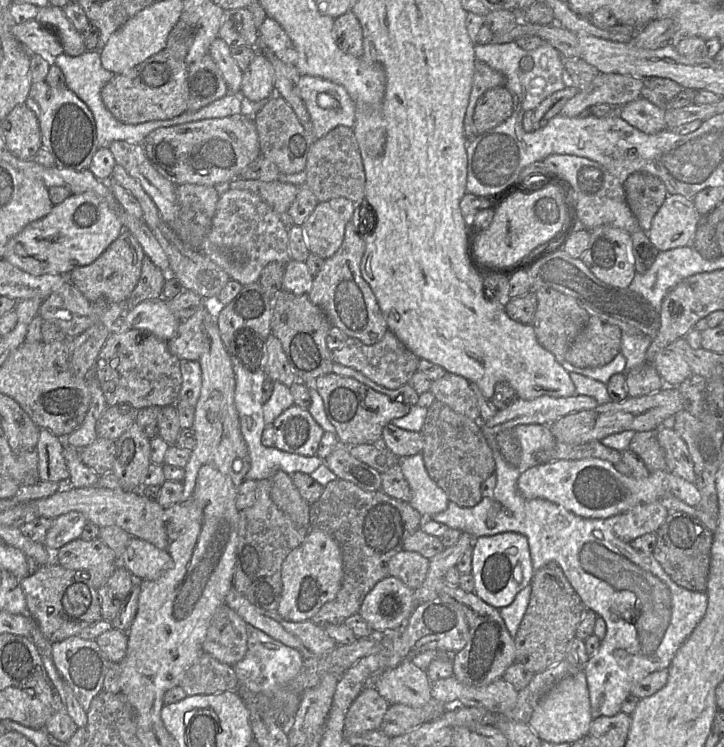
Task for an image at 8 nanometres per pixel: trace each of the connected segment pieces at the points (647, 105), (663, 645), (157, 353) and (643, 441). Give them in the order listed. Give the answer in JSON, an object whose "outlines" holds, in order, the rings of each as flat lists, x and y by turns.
{"outlines":[[[643,97,621,107,620,117,646,134,655,134,666,128,665,110]],[[486,434,486,440,495,461,497,481,493,495,482,497,473,507,460,507,450,501,446,510,430,519,468,533,474,539,504,532,520,533,527,537,534,572,550,561,557,563,586,608,596,612,606,623,606,635,601,640,599,650,589,657,583,671,587,679,592,718,614,716,621,711,623,701,636,683,654,671,668,669,679,648,705,615,708,606,707,593,694,592,679,586,652,553,636,550,629,542,617,537,613,527,620,514,603,519,583,518,548,500,525,498,517,487,521,474,519,469,505,461,494,434]],[[114,328,111,331,92,372,108,406,127,404,140,410,175,405,182,385,180,359,171,353,167,342,144,329]],[[657,429,636,432,628,449,640,457,650,473,667,469,664,450,657,439]]]}

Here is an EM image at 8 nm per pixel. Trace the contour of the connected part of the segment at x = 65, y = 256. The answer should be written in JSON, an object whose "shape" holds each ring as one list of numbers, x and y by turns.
{"shape":[[90,192,71,194,63,202,54,205,45,217,29,223,14,236,6,245,3,259,31,275,61,274,68,277,73,268,96,260,123,230,118,215,105,199]]}

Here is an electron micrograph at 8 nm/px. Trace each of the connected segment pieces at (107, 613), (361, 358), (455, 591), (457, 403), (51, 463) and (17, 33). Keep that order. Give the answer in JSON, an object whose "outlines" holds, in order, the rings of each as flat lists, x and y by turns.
{"outlines":[[[117,566,108,581,98,589,102,619,111,622,130,595,136,580,123,566]],[[389,330,378,343,369,346,356,338,348,337,341,348,332,351,332,358,334,363,355,369,378,385,391,390,407,384,417,371,420,361,420,358]],[[445,577,440,586,442,600,458,607,465,615,469,627,466,645,452,655,453,676,461,683,483,687,501,679,506,669,516,662,515,641,510,635,499,610,480,599,474,592,465,592,459,586,446,582]],[[447,372,442,378,432,381,429,391,436,400,478,422,480,418,478,402,469,381,464,377]],[[40,429,36,446,39,478,46,482,65,484,69,481,69,470,64,458,65,440,47,429]],[[34,19,14,24,11,32,29,53,37,53,53,59,64,53,62,39,55,31,55,27,52,28,45,22,40,23]]]}

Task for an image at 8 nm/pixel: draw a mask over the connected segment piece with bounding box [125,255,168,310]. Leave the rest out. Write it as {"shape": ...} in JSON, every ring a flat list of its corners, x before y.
{"shape":[[145,255,142,262,140,278,125,302,126,310,143,301,161,298,167,274,168,272,162,271]]}

